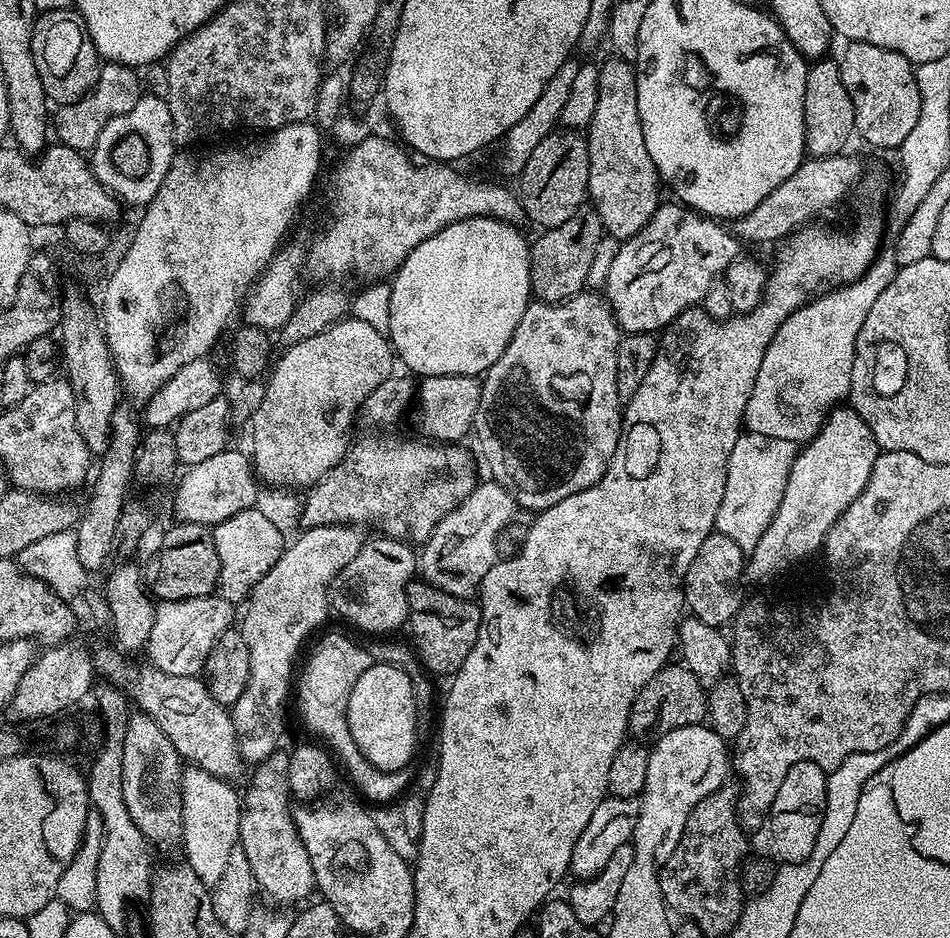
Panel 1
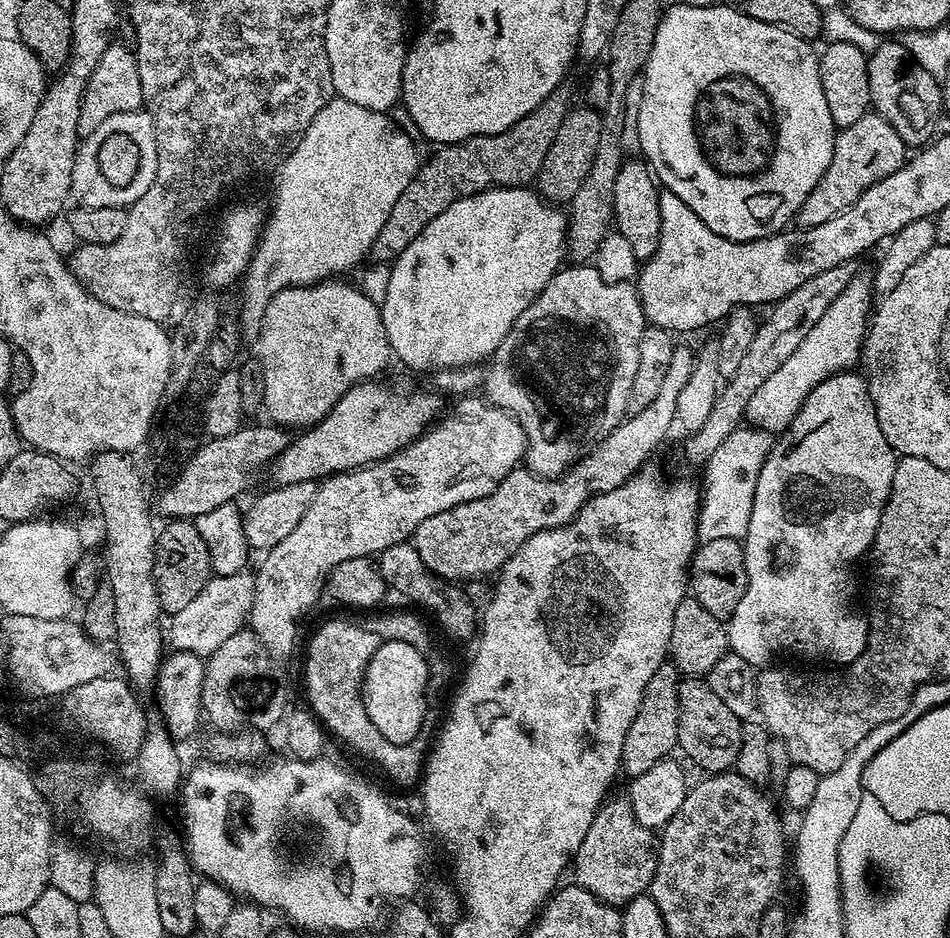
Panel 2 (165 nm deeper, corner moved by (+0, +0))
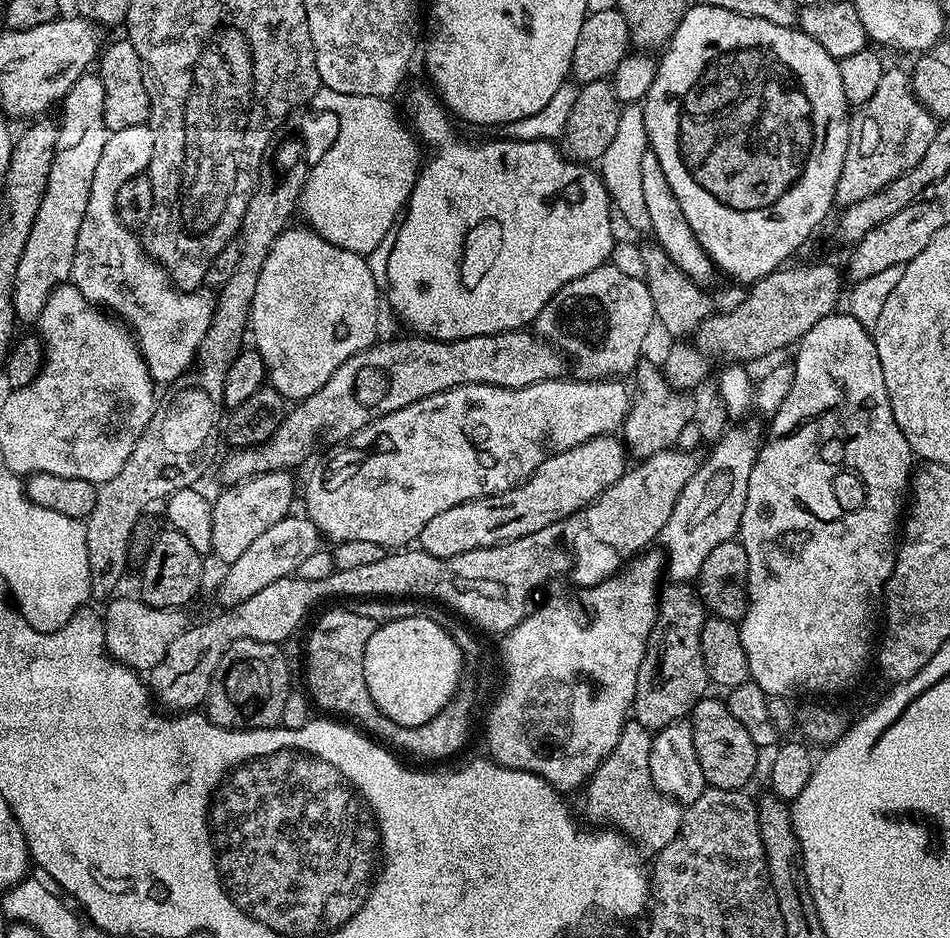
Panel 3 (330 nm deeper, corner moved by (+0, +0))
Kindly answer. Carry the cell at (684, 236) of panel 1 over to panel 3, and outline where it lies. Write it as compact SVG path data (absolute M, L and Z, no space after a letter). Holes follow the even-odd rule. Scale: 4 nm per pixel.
M651 150L642 154L642 191L655 243L666 250L668 257L691 280L705 282L704 280L710 279L712 272L714 273L713 262L706 250L702 250L698 238L694 238L690 222L686 222L686 214L682 214L682 206L678 206L678 198L674 198L674 190L670 190L670 182L666 182L666 174L662 174L662 162L658 162L658 154Z

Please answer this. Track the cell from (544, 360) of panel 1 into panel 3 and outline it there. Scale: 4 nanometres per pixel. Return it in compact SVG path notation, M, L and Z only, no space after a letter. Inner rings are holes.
M609 262L562 286L537 314L534 331L560 349L576 367L579 379L606 380L627 377L635 369L655 319L654 302L644 281L622 274Z

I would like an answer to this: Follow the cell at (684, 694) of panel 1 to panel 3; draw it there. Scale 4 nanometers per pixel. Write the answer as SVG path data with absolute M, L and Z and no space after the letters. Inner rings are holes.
M711 698L698 701L690 713L690 723L694 734L694 750L704 771L705 785L718 790L743 789L743 784L756 772L758 749L750 734L746 734L742 722L730 714L727 703L723 699Z

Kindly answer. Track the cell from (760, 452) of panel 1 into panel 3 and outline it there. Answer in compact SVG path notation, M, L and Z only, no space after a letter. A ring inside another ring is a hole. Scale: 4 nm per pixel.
M732 426L711 448L712 453L702 460L694 478L686 482L686 490L682 490L658 537L659 543L664 543L666 576L672 582L695 581L710 550L722 542L737 539L740 531L742 510L746 510L746 486L750 486L750 470L754 470L758 451L758 436L756 440L750 429Z

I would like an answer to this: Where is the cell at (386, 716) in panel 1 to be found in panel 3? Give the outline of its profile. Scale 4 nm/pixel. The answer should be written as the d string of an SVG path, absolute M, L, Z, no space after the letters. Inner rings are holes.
M427 614L379 625L366 642L364 673L370 698L382 714L399 726L418 727L435 718L451 702L465 675L464 654L449 629Z

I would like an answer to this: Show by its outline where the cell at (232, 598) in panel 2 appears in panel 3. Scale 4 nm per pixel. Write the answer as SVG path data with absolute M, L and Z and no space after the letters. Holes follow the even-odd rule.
M289 514L282 518L282 522L274 522L270 530L264 531L253 544L246 546L242 554L232 564L227 565L224 581L220 584L220 600L224 606L240 604L250 594L258 594L270 586L270 582L278 582L278 578L286 578L293 575L302 561L310 558L310 554L321 551L322 537L320 531L309 520L307 515Z

